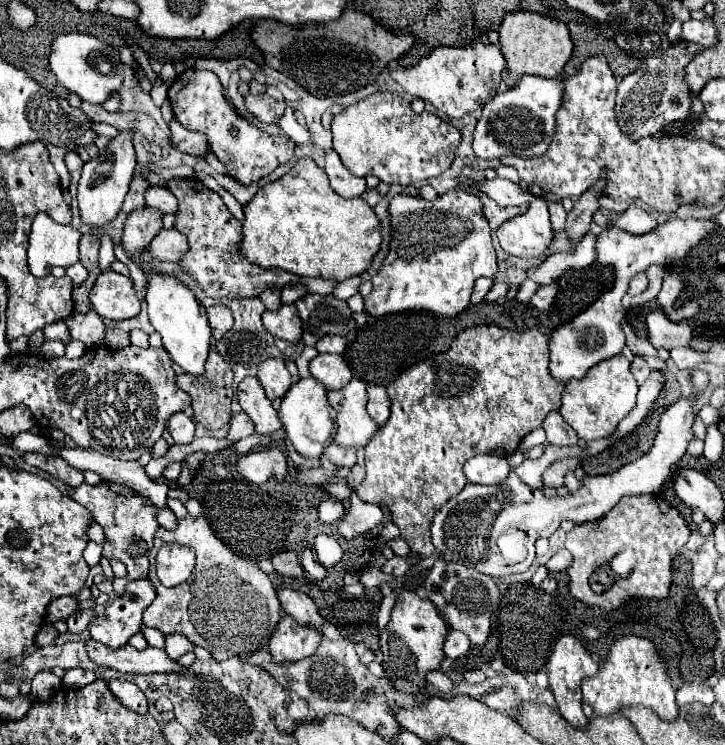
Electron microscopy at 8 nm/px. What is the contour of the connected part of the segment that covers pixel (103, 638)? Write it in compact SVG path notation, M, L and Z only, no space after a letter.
M148 579L130 581L124 595L116 597L106 611L90 623L92 637L108 647L126 645L128 639L140 631L142 613L152 599L154 587Z

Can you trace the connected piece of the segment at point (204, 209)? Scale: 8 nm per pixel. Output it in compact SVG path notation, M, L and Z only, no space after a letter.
M174 179L168 183L168 189L178 197L178 213L176 213L176 229L182 231L190 243L190 251L186 257L182 257L180 265L184 273L194 277L200 287L208 291L208 295L218 297L224 289L224 277L228 271L228 277L240 277L240 299L242 297L258 297L262 289L270 287L282 287L282 277L284 277L284 287L290 283L302 283L310 293L332 293L336 287L336 281L328 279L306 279L298 277L288 271L280 269L262 269L248 259L242 257L238 251L238 245L242 241L242 225L232 217L228 207L224 205L222 197L208 187L204 187L198 179Z

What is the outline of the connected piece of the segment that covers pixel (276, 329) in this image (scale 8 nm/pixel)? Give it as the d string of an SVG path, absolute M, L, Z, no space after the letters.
M282 305L278 311L264 311L264 327L284 341L296 343L302 337L302 319L296 311L296 305Z

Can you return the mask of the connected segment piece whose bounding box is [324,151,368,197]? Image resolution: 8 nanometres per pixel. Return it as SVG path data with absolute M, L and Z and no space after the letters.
M334 151L326 153L326 167L324 167L332 189L342 197L360 197L368 187L366 179L350 175L350 171L342 165L340 157Z

